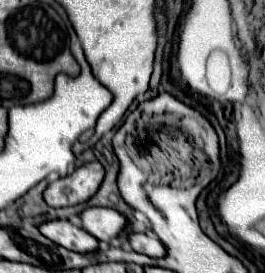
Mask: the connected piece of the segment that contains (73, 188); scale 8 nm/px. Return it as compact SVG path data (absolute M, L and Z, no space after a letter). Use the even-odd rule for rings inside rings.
M87 163L73 171L73 175L59 177L57 181L51 181L47 189L43 191L43 199L49 207L67 207L89 201L101 181L103 181L103 165L101 163Z

